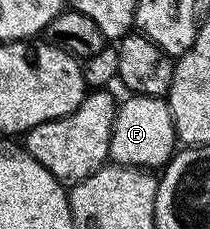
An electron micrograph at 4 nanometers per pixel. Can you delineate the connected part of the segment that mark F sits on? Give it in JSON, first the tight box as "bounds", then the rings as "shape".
{"bounds":[108,94,177,172],"shape":[[[132,94],[117,105],[108,149],[108,157],[115,165],[139,166],[142,170],[156,172],[168,165],[177,149],[174,120],[163,97]]]}

